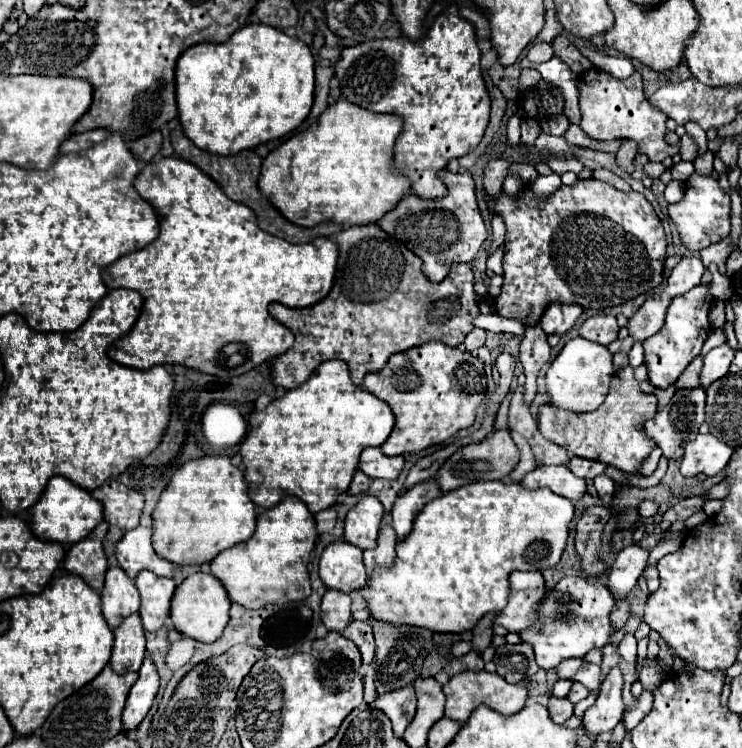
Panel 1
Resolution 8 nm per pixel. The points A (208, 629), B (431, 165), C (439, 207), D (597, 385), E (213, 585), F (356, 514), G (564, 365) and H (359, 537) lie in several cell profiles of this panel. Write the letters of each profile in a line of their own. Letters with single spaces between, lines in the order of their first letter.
A E
B
C
D G
F H

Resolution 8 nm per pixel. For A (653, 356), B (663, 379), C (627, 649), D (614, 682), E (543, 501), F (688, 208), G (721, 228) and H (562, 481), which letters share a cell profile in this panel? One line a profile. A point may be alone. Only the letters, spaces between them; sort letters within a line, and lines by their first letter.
A B
C
D
E
F G
H

